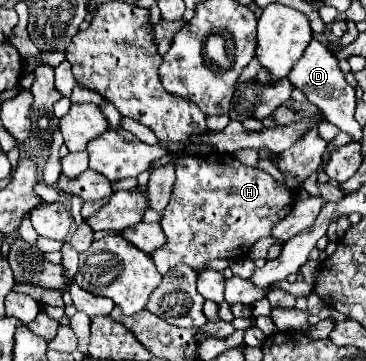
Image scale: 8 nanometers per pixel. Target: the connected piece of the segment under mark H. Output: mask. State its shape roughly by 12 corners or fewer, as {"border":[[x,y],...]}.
{"border":[[317,127],[279,153],[285,185],[233,155],[179,157],[153,253],[165,275],[243,259],[319,169]]}

